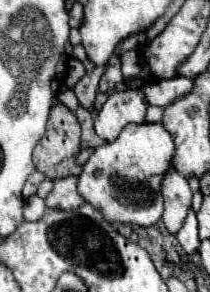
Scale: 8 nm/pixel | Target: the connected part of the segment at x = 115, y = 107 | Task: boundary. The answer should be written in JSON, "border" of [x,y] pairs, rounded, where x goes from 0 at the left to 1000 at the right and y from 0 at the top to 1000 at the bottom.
{"border":[[[610,301],[590,315],[543,315],[514,329],[505,356],[448,404],[448,445],[476,473],[505,486],[552,479],[590,425],[619,418],[686,418],[705,349],[676,356],[676,308],[667,301]]]}

